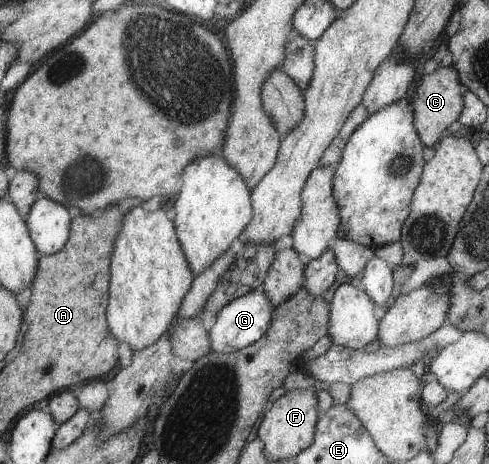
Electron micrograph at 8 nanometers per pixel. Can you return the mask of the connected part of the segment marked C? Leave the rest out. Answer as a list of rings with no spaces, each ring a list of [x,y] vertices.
[[[452,66],[438,67],[430,74],[423,75],[420,85],[414,94],[413,105],[418,133],[422,137],[422,143],[427,148],[435,148],[442,138],[442,132],[454,123],[462,113],[462,93],[460,93],[460,80],[456,68]]]

